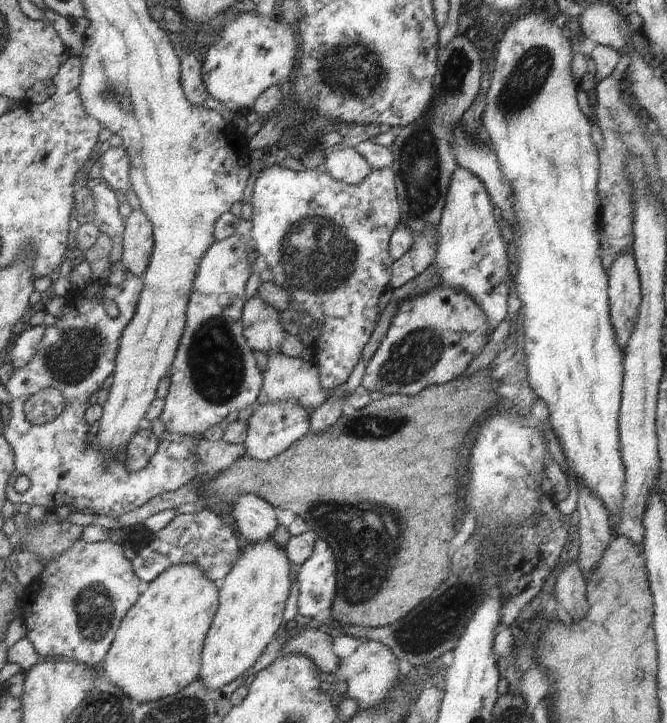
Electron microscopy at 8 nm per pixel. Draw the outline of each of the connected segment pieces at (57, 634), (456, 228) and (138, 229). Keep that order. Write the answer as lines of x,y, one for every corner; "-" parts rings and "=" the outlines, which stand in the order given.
77,540
72,548
47,564
44,572
31,584
21,598
22,617
31,638
42,658
63,658
82,661
92,668
101,668
115,644
128,613
142,598
146,585
136,572
135,564
124,556
125,544
114,541
91,543
=
460,167
453,176
447,205
439,224
439,247
437,262
443,284
464,289
480,303
491,318
493,330
498,328
510,314
513,275
510,272
508,244
496,220
496,206
487,184
479,175
466,167
=
143,208
134,210
127,219
122,260
129,273
145,276
150,268
155,246
155,224

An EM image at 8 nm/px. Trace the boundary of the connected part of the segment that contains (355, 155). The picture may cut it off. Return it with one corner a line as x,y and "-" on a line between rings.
357,147
335,148
326,156
328,173
336,180
349,185
362,184
375,171
370,161

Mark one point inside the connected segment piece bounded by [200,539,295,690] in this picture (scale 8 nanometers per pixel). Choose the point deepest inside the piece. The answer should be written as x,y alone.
254,596

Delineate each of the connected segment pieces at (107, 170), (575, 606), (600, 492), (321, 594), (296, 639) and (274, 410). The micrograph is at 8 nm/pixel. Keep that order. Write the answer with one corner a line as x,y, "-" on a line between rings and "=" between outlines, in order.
124,146
113,147
102,155
103,176
114,190
124,194
134,190
132,178
132,157
=
577,563
564,566
557,571
555,594
576,622
588,614
586,578
=
550,6
550,8
545,9
543,11
536,11
536,12
530,12
529,14
522,14
518,20
512,22
512,26
507,29
505,32
504,38
498,43
497,46
497,58
495,63
495,71
493,72
493,80
491,82
491,88
489,89
489,92
487,94
487,106
486,110
484,112
484,122
487,126
488,132
490,133
491,139
492,139
492,145
495,146
495,149
497,150
497,155
499,156
499,161
502,167
502,170
504,171
505,177
507,178
507,181
509,182
509,185
513,186
513,201
516,200
516,214
518,214
518,236
520,236
520,248
522,248
522,254
520,254
520,248
518,248
518,260
522,258
522,270
520,270
520,264
519,264
519,272
516,276
516,286
518,288
518,295
520,296
520,299
523,302
522,306
522,314
523,318
522,321
525,325
526,330
526,350
527,350
527,365
529,366
529,384
535,391
535,393
539,396
539,398
542,398
544,402
546,402
548,410
549,410
549,422
550,426
552,426
555,435
557,436
558,442
560,443
562,452
564,453
564,456
567,460
567,468
573,473
573,476
577,478
577,482
580,485
583,485
587,489
590,489
592,493
596,495
596,498
600,499
600,502
607,508
608,514
609,514
609,521
611,522
611,531
613,534
613,538
616,538
617,532
615,531
615,528
618,523
621,522
621,507
623,506
623,486
625,483
625,470
624,470
624,463
622,460
621,455
621,444
619,439
619,412
621,407
621,392
622,392
622,385
623,385
623,352
622,349
619,348
617,345
614,329
610,320
609,315
609,296
608,296
608,277
607,272
604,270
601,254
598,254
598,248
601,248
600,242
598,242
598,150
596,150
596,146
594,146
594,142
592,142
592,138
590,138
590,122
586,120
586,116
580,112
580,108
578,108
578,100
576,100
576,96
578,96
578,92
576,92
576,84
574,84
574,79
572,78
572,72
570,72
570,64
572,64
572,48
570,48
570,40
562,34
562,30
556,26
556,24
552,24
552,22
556,21
556,17
558,15
555,13
555,8
=
320,538
317,542
315,553
306,564
298,567
298,581
300,583
300,595
298,600
298,612
312,619
320,616
326,610
333,610
336,599
339,596
339,559
335,548
326,538
=
308,627
292,638
286,653
308,655
321,668
321,672
339,674
343,659
335,651
335,639
328,632
=
270,403
260,405
248,420
249,437
246,442
248,456
259,461
269,461
290,450
296,442
302,440
311,430
309,411
299,403

